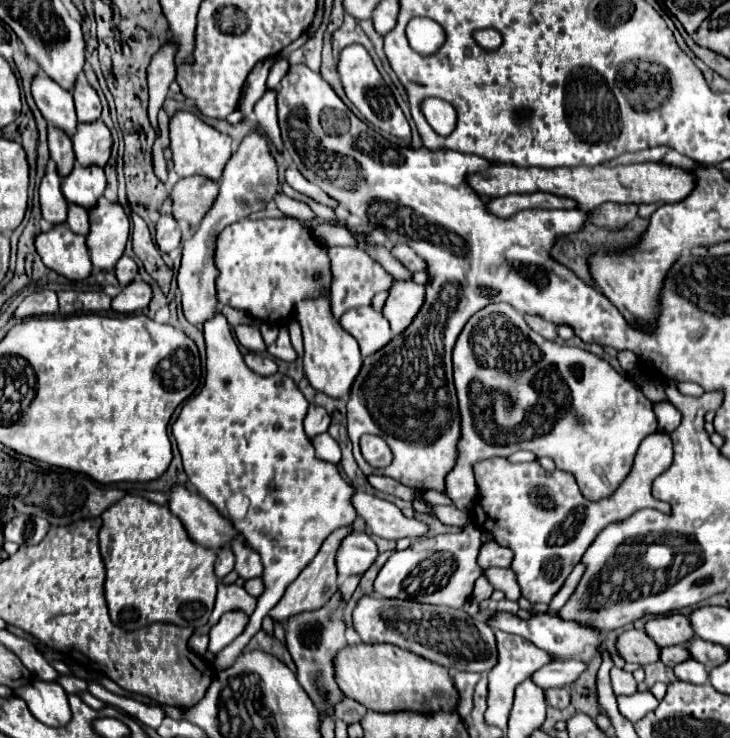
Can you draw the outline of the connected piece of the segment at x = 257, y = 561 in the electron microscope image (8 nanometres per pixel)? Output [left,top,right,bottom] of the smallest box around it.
[233,540,263,580]

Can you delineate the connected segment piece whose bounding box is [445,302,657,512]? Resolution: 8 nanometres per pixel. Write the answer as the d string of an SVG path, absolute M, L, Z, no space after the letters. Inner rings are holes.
M489 304L485 308L481 308L479 312L475 312L469 322L465 324L465 328L461 330L457 342L455 342L455 348L453 348L453 368L455 368L455 390L457 390L457 398L459 398L459 408L461 408L461 440L457 444L457 452L459 452L459 458L457 458L457 464L453 466L453 470L445 476L445 492L447 496L455 502L455 508L463 510L463 512L469 512L473 508L473 500L475 500L475 476L473 476L473 464L475 462L481 462L485 458L491 458L491 456L509 456L517 450L529 450L533 452L537 458L551 458L555 462L555 466L563 472L569 472L575 476L583 496L587 500L603 500L607 496L611 496L619 486L621 482L625 480L625 476L631 472L631 466L633 466L633 458L635 458L635 452L641 444L641 440L653 432L657 432L657 420L655 420L655 412L653 412L653 404L643 396L643 392L639 392L637 388L633 388L621 374L617 374L605 360L597 358L595 354L587 352L587 350L581 350L581 348L575 348L575 346L565 346L565 344L557 344L557 342L551 342L551 340L545 340L543 336L539 336L537 332L533 332L523 316L509 304ZM491 410L493 410L493 420L495 424L499 426L499 434L493 434L491 436Z

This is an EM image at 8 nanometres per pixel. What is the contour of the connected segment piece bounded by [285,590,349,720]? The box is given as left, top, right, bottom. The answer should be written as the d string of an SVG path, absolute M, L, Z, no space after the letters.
M337 590L323 608L319 608L317 612L305 612L305 616L293 616L293 620L289 620L287 624L287 650L297 666L297 680L301 682L303 690L309 694L309 698L315 702L315 706L319 708L319 716L331 716L333 720L335 714L335 704L339 704L345 696L343 692L337 688L335 682L335 666L333 660L337 656L339 650L343 650L347 646L347 638L345 638L345 630L347 624L343 620L343 612L349 600L343 598L341 590Z

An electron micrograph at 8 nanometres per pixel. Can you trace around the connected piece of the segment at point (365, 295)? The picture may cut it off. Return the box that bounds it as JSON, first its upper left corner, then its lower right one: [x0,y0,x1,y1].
[327,246,393,318]

